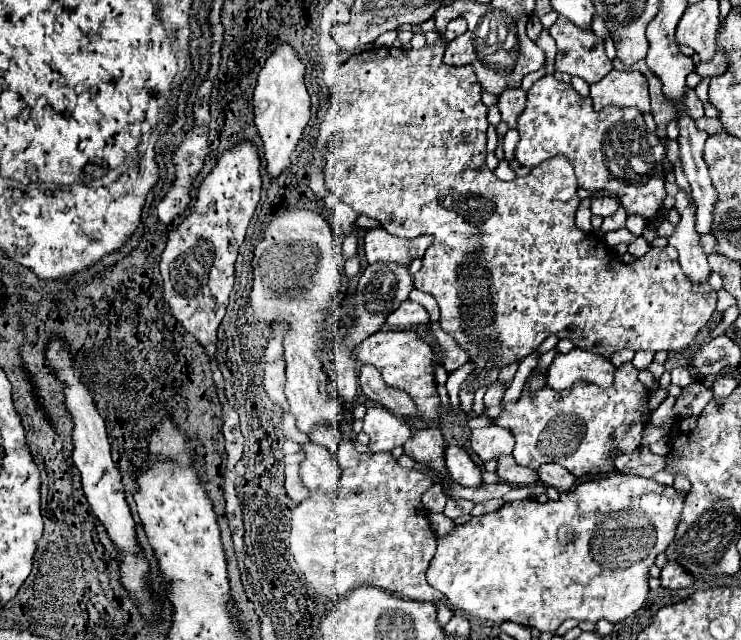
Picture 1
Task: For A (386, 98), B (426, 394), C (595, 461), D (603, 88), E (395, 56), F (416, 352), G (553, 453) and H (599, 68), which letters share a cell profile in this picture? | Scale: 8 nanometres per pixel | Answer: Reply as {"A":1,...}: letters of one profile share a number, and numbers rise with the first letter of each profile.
{"A":1,"B":2,"C":3,"D":4,"E":1,"F":2,"G":3,"H":5}

